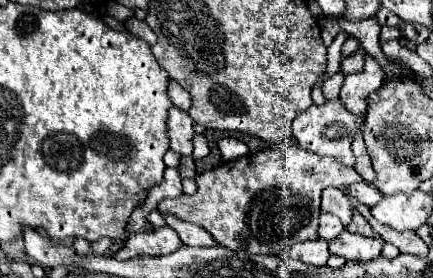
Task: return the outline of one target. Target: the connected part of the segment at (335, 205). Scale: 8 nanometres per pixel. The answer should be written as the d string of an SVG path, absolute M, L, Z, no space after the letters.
M326 188L322 192L322 212L338 216L342 220L342 224L348 226L352 220L352 214L354 214L354 204L350 202L348 196L344 196L344 192L340 188Z

